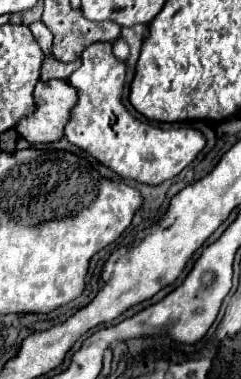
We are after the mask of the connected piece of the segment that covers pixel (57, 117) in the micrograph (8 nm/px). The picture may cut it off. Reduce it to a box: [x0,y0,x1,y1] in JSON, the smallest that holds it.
[19,80,79,144]

